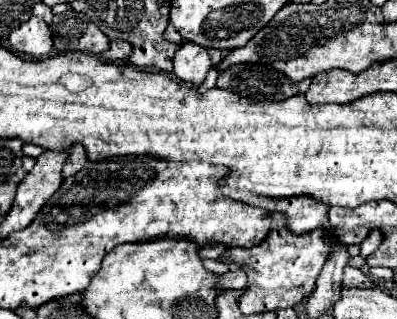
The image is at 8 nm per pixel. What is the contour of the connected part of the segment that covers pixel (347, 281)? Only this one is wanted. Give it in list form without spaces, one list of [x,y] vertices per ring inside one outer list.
[[[345,265],[345,273],[343,273],[343,287],[375,287],[367,275],[361,273],[361,269]]]

